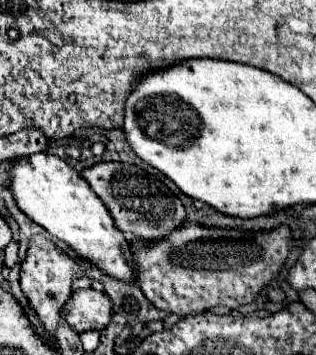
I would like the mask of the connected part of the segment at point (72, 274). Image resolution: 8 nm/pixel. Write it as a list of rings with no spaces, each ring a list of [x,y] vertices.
[[[41,234],[31,238],[27,258],[21,262],[21,288],[27,294],[33,310],[37,312],[39,320],[45,324],[49,334],[55,334],[59,312],[61,312],[61,306],[71,296],[73,280],[81,278],[85,274],[85,270],[89,270],[89,268],[91,268],[91,264],[87,264],[85,260],[69,258],[63,252],[59,252],[49,238],[45,238]]]

